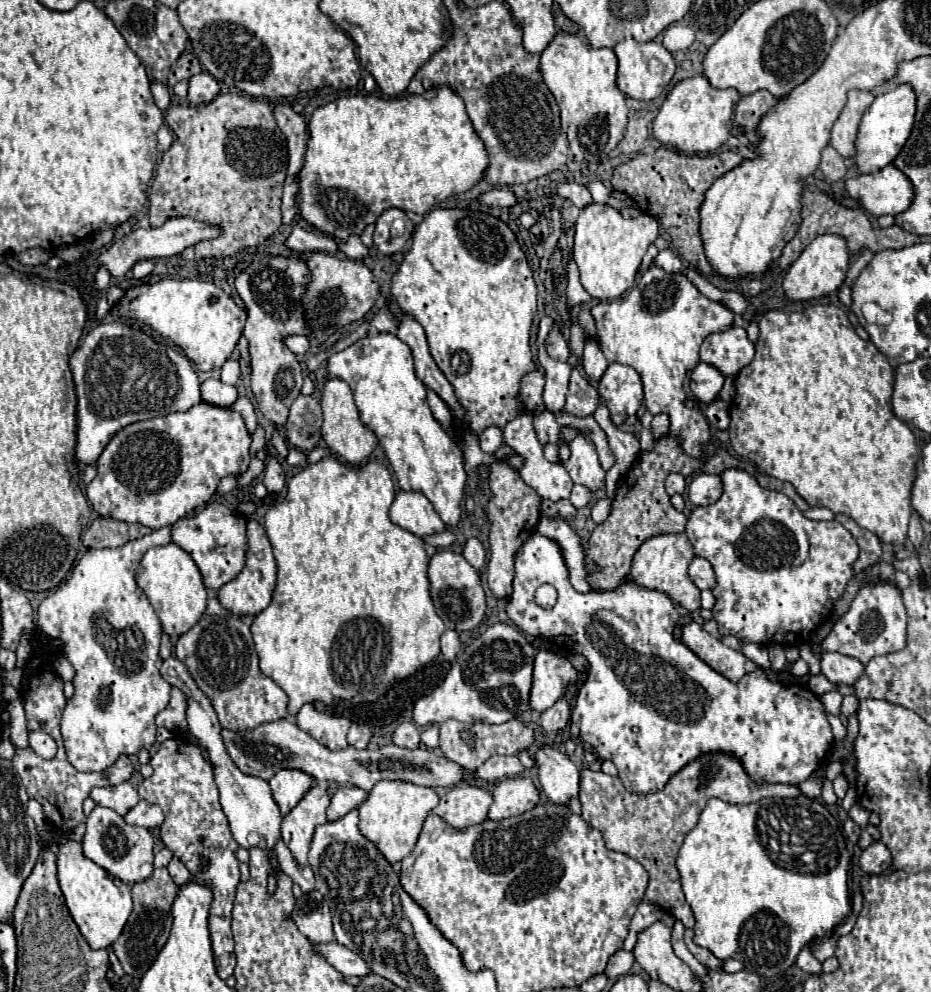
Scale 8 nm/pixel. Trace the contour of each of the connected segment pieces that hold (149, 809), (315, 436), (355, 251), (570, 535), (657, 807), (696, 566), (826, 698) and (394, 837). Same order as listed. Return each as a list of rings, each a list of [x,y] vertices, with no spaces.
[[[139,801],[125,815],[125,821],[129,825],[139,825],[139,827],[153,829],[153,827],[159,827],[163,823],[163,811],[161,811],[159,805],[153,805],[153,803],[147,803],[147,801]]]
[[[299,395],[293,405],[285,425],[285,437],[289,445],[299,451],[311,451],[321,439],[321,407],[313,395]]]
[[[347,237],[347,241],[337,241],[337,247],[341,253],[345,253],[349,259],[365,259],[369,255],[369,249],[361,243],[359,237]]]
[[[543,515],[539,519],[537,531],[559,543],[559,547],[563,551],[563,557],[565,557],[565,563],[567,563],[567,569],[569,569],[569,577],[571,577],[569,581],[571,581],[573,589],[579,591],[579,593],[591,591],[587,581],[585,581],[589,571],[585,569],[585,553],[583,553],[583,547],[581,547],[581,541],[579,541],[577,533],[565,521],[547,519]]]
[[[711,751],[703,753],[681,771],[677,771],[669,783],[657,793],[629,793],[619,777],[609,777],[603,771],[581,771],[579,801],[581,817],[601,831],[603,841],[609,849],[619,851],[635,859],[649,873],[649,889],[645,901],[661,907],[665,913],[673,915],[677,921],[691,929],[695,919],[693,911],[685,901],[681,889],[681,877],[675,867],[677,851],[685,835],[697,825],[699,813],[711,797],[717,797],[725,803],[753,803],[765,797],[799,797],[803,795],[795,785],[769,785],[755,783],[743,769],[741,761],[731,753]]]
[[[703,557],[693,559],[693,563],[689,565],[689,577],[699,589],[713,589],[713,585],[717,583],[711,563]]]
[[[829,691],[822,695],[821,701],[825,705],[825,709],[833,715],[839,715],[839,707],[841,707],[841,701],[843,696],[838,691]]]
[[[379,781],[359,807],[359,831],[375,843],[389,863],[401,861],[415,847],[423,821],[437,807],[439,795],[433,787],[413,785],[407,781]]]

